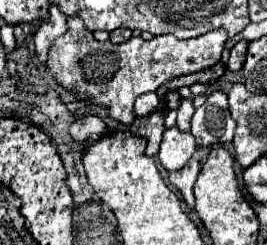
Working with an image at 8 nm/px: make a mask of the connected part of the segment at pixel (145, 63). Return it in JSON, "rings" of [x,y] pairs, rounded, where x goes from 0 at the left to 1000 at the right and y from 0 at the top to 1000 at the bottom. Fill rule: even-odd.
{"rings":[[[281,65],[251,73],[251,106],[258,122],[213,155],[184,204],[184,302],[221,351],[273,376],[288,408],[393,441],[408,473],[461,514],[491,514],[506,490],[498,424],[513,392],[543,376],[588,376],[588,359],[625,327],[805,269],[828,245],[843,171],[858,155],[850,131],[820,114],[715,163],[581,147],[573,163],[491,155],[483,171],[416,180],[408,163],[363,171],[348,139],[311,106],[311,90]]]}

